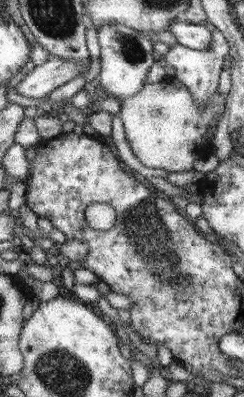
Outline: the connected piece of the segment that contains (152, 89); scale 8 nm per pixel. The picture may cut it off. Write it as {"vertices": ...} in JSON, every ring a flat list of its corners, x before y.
{"vertices":[[165,77,160,82,147,83,138,95,122,99,118,116,123,121,126,139,133,153,144,166,164,169,170,173,182,173,194,169,194,163,201,157,215,153,213,144,206,142,206,133,210,125,219,123,226,111,226,98,227,95,218,92,209,103,198,105,194,101,192,92,184,83,174,77]]}

